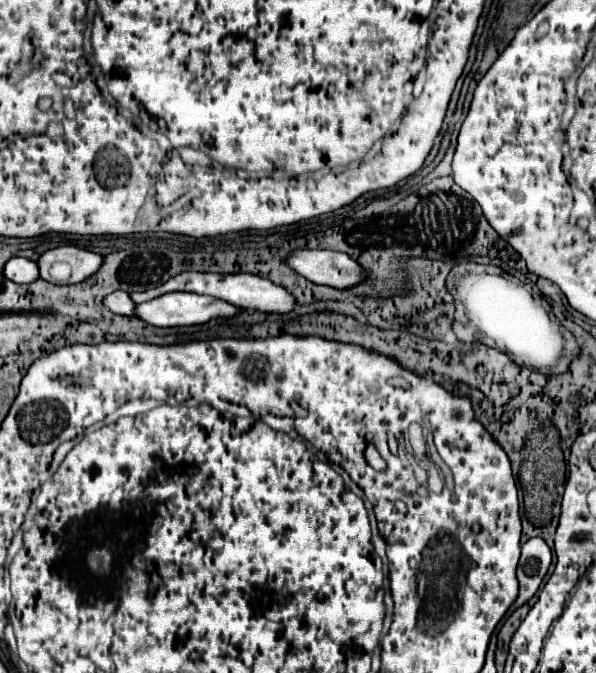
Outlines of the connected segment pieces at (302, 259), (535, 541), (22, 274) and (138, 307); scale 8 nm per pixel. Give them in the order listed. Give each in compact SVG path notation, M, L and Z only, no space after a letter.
M295 250L287 256L287 266L315 284L349 288L363 280L363 270L343 252L333 250Z
M531 538L521 548L521 560L517 566L519 580L519 596L513 602L511 610L517 610L525 602L529 602L539 590L547 570L551 564L551 550L541 538Z
M9 258L5 262L5 268L3 268L3 274L5 278L17 282L17 284L27 284L31 280L37 280L39 278L39 270L37 270L37 264L31 262L31 260L25 260L25 258Z
M169 292L163 294L155 300L147 300L143 304L135 304L135 316L141 318L147 324L153 326L191 326L191 324L205 324L211 318L231 318L237 314L237 308L215 300L211 296L201 296L201 294L191 294L191 292Z

